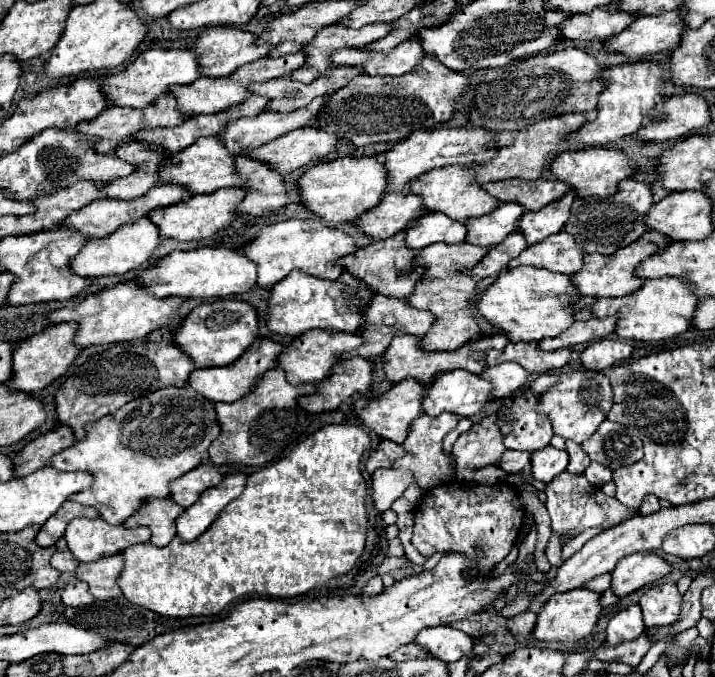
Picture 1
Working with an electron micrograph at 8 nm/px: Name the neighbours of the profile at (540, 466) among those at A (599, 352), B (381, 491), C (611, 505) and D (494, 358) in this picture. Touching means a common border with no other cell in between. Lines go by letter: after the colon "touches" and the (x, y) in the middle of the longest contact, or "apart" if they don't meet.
A: apart
B: apart
C: touches (556, 476)
D: apart

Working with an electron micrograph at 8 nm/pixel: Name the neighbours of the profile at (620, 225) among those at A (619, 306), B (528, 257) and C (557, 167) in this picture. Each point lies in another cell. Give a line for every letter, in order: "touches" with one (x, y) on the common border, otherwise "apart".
A: apart
B: touches (574, 240)
C: touches (605, 196)

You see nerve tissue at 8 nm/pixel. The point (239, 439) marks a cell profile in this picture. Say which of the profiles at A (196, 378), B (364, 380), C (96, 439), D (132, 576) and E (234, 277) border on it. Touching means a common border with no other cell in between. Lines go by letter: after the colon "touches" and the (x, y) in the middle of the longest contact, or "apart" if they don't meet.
A: touches (247, 392)
B: touches (305, 395)
C: touches (219, 429)
D: touches (284, 454)
E: apart

